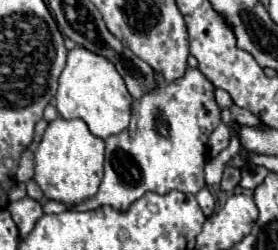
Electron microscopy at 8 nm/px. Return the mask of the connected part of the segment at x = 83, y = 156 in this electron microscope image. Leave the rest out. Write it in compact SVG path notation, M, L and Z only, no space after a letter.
M54 119L48 123L48 129L34 153L36 173L34 181L44 191L46 199L60 201L66 205L84 203L92 199L100 187L104 173L104 141L88 131L80 119Z

